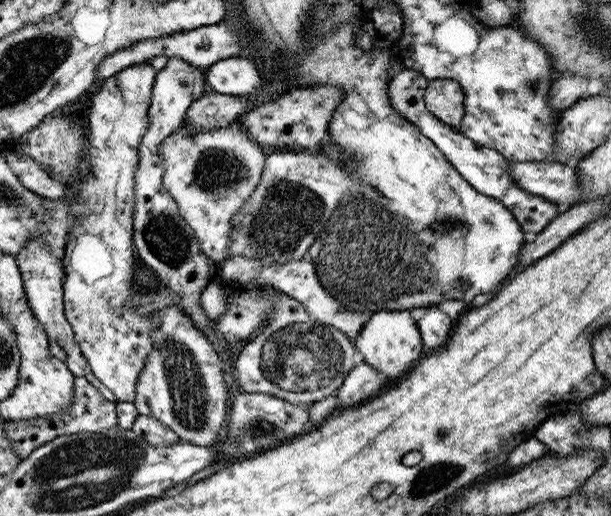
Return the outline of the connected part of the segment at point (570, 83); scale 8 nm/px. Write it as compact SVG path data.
M568 73L553 81L546 95L546 102L556 113L562 113L569 110L579 100L578 97L586 92L587 88L588 79L586 77Z

